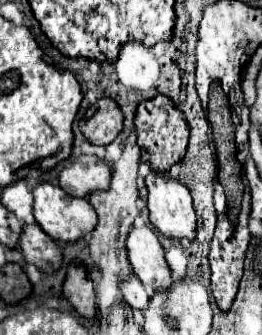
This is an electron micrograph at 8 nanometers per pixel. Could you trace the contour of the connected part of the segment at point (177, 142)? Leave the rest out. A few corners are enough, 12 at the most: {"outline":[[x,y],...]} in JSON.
{"outline":[[156,96],[138,106],[142,162],[168,172],[188,146],[184,114]]}

